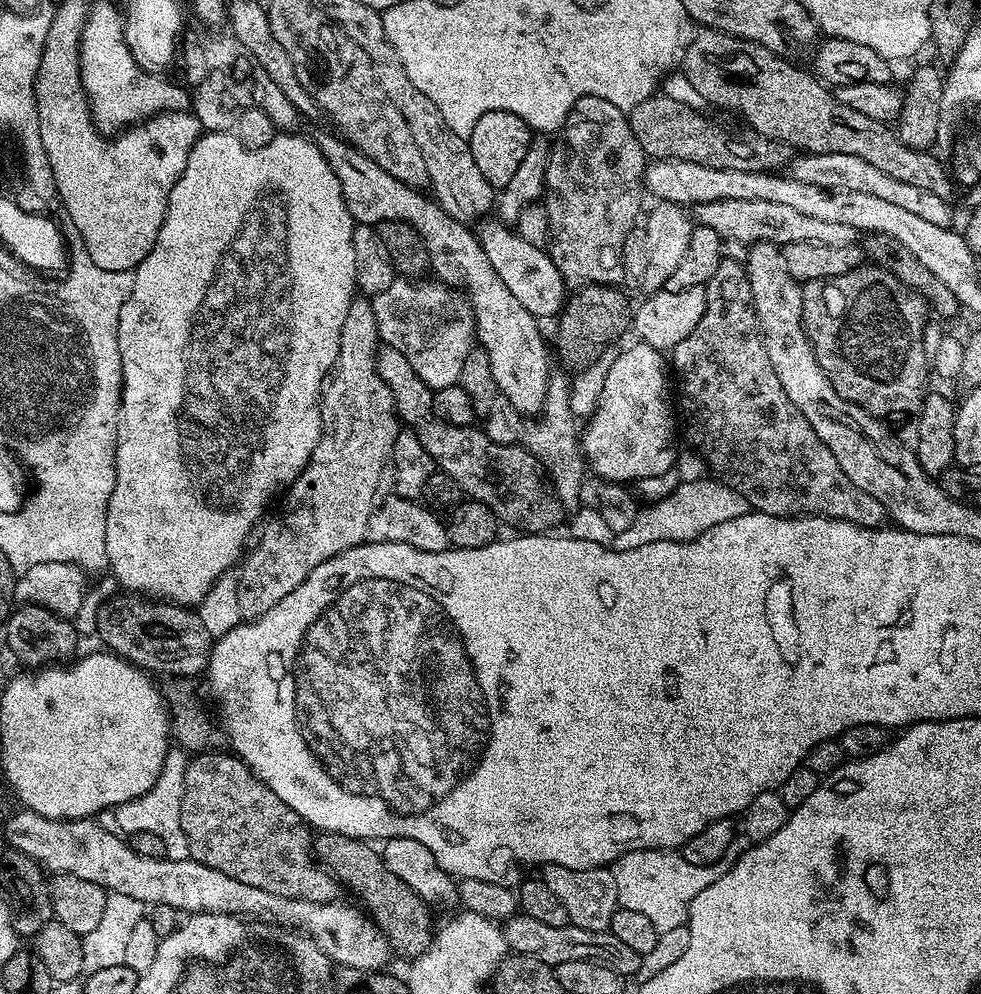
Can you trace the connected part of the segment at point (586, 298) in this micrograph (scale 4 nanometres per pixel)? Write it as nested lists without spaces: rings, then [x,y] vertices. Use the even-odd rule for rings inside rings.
[[[591,284],[590,286],[586,286],[585,288],[579,289],[579,291],[577,291],[575,294],[569,295],[567,297],[566,303],[558,317],[558,323],[560,323],[560,325],[558,325],[556,328],[556,350],[554,346],[555,355],[556,355],[556,352],[558,355],[560,355],[560,360],[562,363],[565,364],[565,366],[563,365],[565,369],[573,368],[574,370],[573,373],[576,373],[576,374],[583,372],[584,369],[588,368],[592,364],[596,363],[597,360],[601,359],[601,357],[605,355],[604,351],[606,351],[607,348],[610,347],[611,344],[614,343],[615,340],[618,339],[619,336],[622,335],[623,332],[627,330],[627,328],[629,331],[629,329],[633,327],[633,324],[634,324],[633,305],[631,306],[628,305],[627,294],[620,291],[624,291],[624,290],[621,290],[619,287],[616,287],[610,284]]]

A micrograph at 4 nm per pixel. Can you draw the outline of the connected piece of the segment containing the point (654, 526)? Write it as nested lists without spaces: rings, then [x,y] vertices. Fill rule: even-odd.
[[[707,479],[677,483],[670,495],[645,503],[634,518],[634,523],[611,537],[611,547],[634,550],[634,546],[647,546],[649,542],[686,542],[698,538],[698,534],[706,534],[706,530],[711,530],[713,526],[722,526],[722,522],[730,522],[730,518],[738,518],[749,512],[748,503],[734,489],[718,479]]]

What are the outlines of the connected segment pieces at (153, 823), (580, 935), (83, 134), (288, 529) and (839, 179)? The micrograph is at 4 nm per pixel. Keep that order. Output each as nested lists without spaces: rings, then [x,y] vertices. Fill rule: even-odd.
[[[169,751],[154,786],[150,790],[146,790],[144,796],[134,798],[125,804],[119,804],[114,810],[117,824],[115,827],[121,833],[145,832],[158,838],[160,845],[164,847],[164,856],[169,860],[189,859],[186,834],[180,828],[180,811],[182,810],[182,798],[186,786],[188,761],[189,757],[183,751]]]
[[[517,914],[503,921],[502,931],[504,940],[515,955],[533,956],[544,964],[555,966],[575,960],[595,960],[597,964],[605,964],[610,970],[625,978],[635,977],[640,970],[641,954],[626,946],[609,930],[582,930],[570,923],[566,926],[546,926],[546,922],[538,922],[538,918]]]
[[[76,8],[76,16],[68,12],[68,36],[64,48],[44,48],[36,75],[36,109],[42,134],[42,146],[54,174],[56,193],[60,195],[63,215],[78,226],[82,242],[90,258],[102,270],[132,272],[150,254],[158,238],[158,230],[168,209],[168,195],[186,170],[190,150],[202,135],[200,119],[191,111],[161,112],[159,116],[133,124],[109,138],[96,129],[92,113],[88,111],[88,96],[80,81],[80,52],[72,52],[72,36],[80,36],[88,8]]]
[[[353,298],[350,310],[346,310],[346,318],[342,321],[342,338],[338,346],[336,366],[320,397],[318,446],[314,446],[314,454],[302,474],[298,474],[296,481],[283,493],[279,501],[280,513],[267,517],[262,540],[250,549],[239,565],[238,603],[245,621],[257,620],[259,616],[266,614],[266,610],[278,606],[278,602],[282,602],[286,594],[298,590],[298,586],[306,582],[314,566],[365,543],[370,514],[375,510],[381,495],[380,483],[383,480],[385,483],[386,473],[390,468],[394,438],[402,430],[390,386],[386,386],[386,382],[382,382],[382,378],[378,378],[376,373],[376,350],[380,343],[380,331],[371,299]]]
[[[800,154],[793,159],[790,165],[790,175],[793,180],[813,184],[819,188],[830,188],[837,192],[861,192],[862,194],[874,194],[874,198],[882,198],[885,202],[891,202],[894,206],[902,206],[902,210],[910,210],[910,214],[918,214],[925,222],[931,222],[933,226],[952,228],[952,208],[949,201],[938,194],[930,194],[930,190],[922,190],[922,186],[909,186],[907,182],[898,182],[898,178],[890,178],[890,174],[882,174],[878,166],[870,166],[870,162],[862,162],[854,154]]]

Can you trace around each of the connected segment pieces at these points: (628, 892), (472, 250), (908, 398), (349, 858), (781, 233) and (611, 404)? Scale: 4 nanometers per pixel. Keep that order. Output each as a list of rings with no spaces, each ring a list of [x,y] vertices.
[[[733,835],[723,858],[710,866],[694,866],[686,862],[679,851],[662,848],[647,848],[622,854],[611,865],[614,886],[618,886],[618,905],[650,918],[659,933],[674,930],[674,926],[685,926],[688,923],[690,902],[694,902],[694,898],[702,894],[706,886],[728,873],[730,867],[736,864],[741,854],[751,845],[752,841],[748,836]]]
[[[331,134],[332,136],[319,137],[318,143],[322,154],[326,158],[326,162],[330,162],[330,166],[334,170],[334,174],[340,180],[340,185],[342,186],[342,194],[344,195],[344,201],[346,206],[350,210],[353,221],[356,224],[370,224],[377,225],[387,220],[401,220],[406,222],[410,226],[414,226],[418,230],[418,234],[422,238],[422,242],[426,242],[426,250],[428,251],[428,262],[431,271],[434,273],[435,279],[439,280],[441,284],[448,285],[449,288],[463,292],[468,298],[468,304],[472,308],[472,313],[476,319],[476,340],[478,341],[479,347],[486,350],[486,358],[490,358],[490,374],[494,374],[494,382],[496,383],[496,390],[499,395],[505,396],[510,402],[514,402],[514,406],[519,410],[525,417],[532,418],[539,413],[540,409],[544,406],[544,399],[546,398],[546,390],[548,389],[548,378],[550,375],[550,367],[548,368],[548,352],[550,356],[550,350],[544,346],[544,336],[540,333],[540,328],[538,325],[537,317],[530,314],[530,310],[526,310],[526,306],[522,306],[522,302],[518,302],[518,298],[514,298],[514,294],[510,294],[509,288],[506,287],[502,282],[502,278],[498,278],[498,274],[494,271],[494,266],[490,266],[490,258],[486,258],[486,250],[482,250],[480,243],[476,241],[475,231],[467,223],[462,221],[456,221],[450,216],[450,214],[443,211],[440,205],[435,199],[427,198],[428,200],[423,200],[420,197],[421,193],[419,191],[413,190],[408,187],[407,184],[398,182],[398,178],[394,178],[390,174],[386,174],[386,170],[382,170],[382,166],[378,166],[370,158],[363,156],[357,148],[353,148],[351,144],[340,139],[337,135]]]
[[[861,266],[852,272],[841,276],[834,276],[831,280],[809,280],[803,285],[804,297],[802,298],[802,318],[804,319],[804,333],[808,335],[808,341],[812,344],[814,354],[822,366],[822,370],[830,378],[830,382],[838,390],[844,400],[851,404],[862,406],[872,416],[889,418],[888,416],[900,416],[903,412],[919,413],[920,405],[924,402],[926,387],[924,383],[930,374],[930,356],[924,353],[924,319],[930,316],[930,309],[924,302],[924,298],[909,284],[903,284],[894,274],[890,274],[885,268],[879,266]]]
[[[317,831],[312,842],[315,863],[324,871],[331,872],[337,885],[344,887],[345,884],[361,900],[359,903],[384,931],[393,949],[407,958],[421,956],[431,946],[434,935],[434,923],[428,913],[431,912],[429,905],[418,894],[414,894],[412,887],[402,882],[402,878],[398,878],[398,874],[386,866],[383,855],[372,848],[375,847],[369,841],[350,838],[337,832]]]
[[[742,198],[715,200],[697,204],[691,209],[691,219],[696,224],[710,226],[725,241],[737,240],[743,246],[754,244],[786,245],[794,242],[810,242],[814,246],[850,246],[857,243],[858,233],[842,222],[825,222],[810,218],[807,214],[794,210],[791,206],[781,206],[778,202],[754,202]]]
[[[636,342],[633,348],[626,349],[616,361],[613,359],[611,363],[609,363],[606,382],[602,386],[602,398],[598,402],[596,413],[585,423],[588,425],[586,425],[585,428],[583,425],[582,428],[582,455],[587,467],[591,469],[591,471],[593,468],[593,470],[601,476],[599,478],[601,481],[627,485],[629,482],[638,480],[652,480],[656,476],[661,476],[662,474],[673,471],[674,465],[672,465],[672,463],[676,460],[676,436],[678,440],[678,420],[674,415],[673,401],[672,404],[668,401],[668,388],[670,392],[670,372],[666,367],[665,353],[661,351],[661,349],[652,348],[649,344],[643,342]]]

